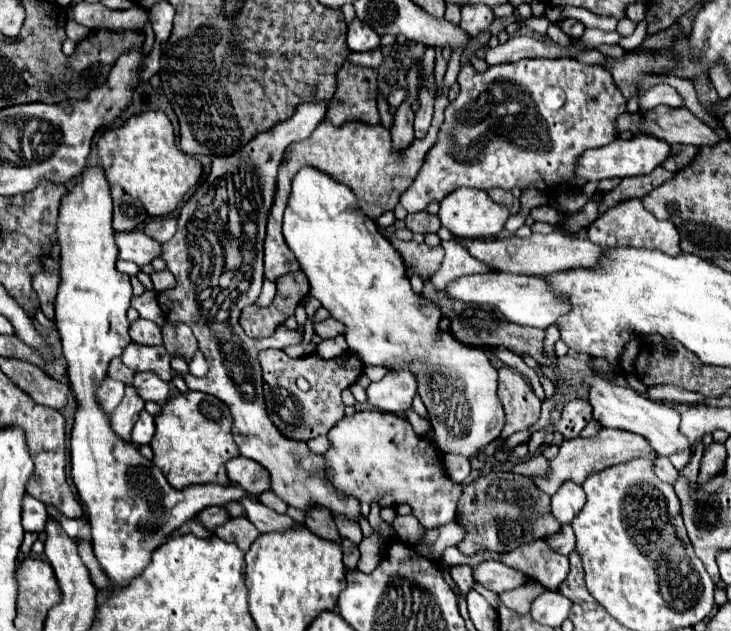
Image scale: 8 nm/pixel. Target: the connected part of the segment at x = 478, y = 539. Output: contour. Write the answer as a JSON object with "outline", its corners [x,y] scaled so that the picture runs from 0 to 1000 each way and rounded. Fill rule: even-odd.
{"outline":[[[670,748],[668,754],[646,761],[635,770],[632,789],[627,796],[624,821],[640,840],[627,868],[640,881],[651,878],[654,872],[692,875],[711,862],[755,849],[769,834],[766,827],[761,827],[761,821],[755,821],[750,796],[752,786],[741,783],[739,773],[731,770],[731,761],[725,754],[700,748]]]}

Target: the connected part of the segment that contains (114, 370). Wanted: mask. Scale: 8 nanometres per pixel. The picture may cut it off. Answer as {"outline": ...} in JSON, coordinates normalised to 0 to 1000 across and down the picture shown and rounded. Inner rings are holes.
{"outline":[[[156,567],[156,571],[150,574],[148,596],[150,596],[150,599],[156,599],[156,602],[164,602],[164,605],[170,605],[170,609],[178,609],[178,605],[181,605],[181,599],[183,599],[183,590],[181,590],[181,586],[175,586],[175,580],[170,580],[164,567]]]}

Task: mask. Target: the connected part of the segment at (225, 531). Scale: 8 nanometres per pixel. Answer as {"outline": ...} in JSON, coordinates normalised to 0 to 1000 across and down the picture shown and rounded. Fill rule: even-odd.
{"outline":[[[328,818],[328,821],[312,821],[312,827],[298,834],[293,846],[309,859],[323,859],[337,875],[356,843],[334,818]]]}

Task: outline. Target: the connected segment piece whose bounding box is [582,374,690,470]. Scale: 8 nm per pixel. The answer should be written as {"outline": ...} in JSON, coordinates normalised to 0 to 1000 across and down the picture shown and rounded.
{"outline":[[[810,593],[796,609],[799,609],[799,618],[804,624],[804,637],[807,637],[810,650],[813,650],[813,662],[826,678],[845,678],[845,681],[856,681],[856,685],[867,685],[867,688],[881,691],[889,700],[889,707],[903,723],[914,723],[917,732],[927,745],[941,735],[941,729],[944,729],[944,704],[927,685],[930,659],[927,659],[927,653],[922,650],[919,640],[895,637],[895,634],[873,624],[870,618],[865,618],[859,612],[845,612],[845,609],[834,605],[834,602],[826,602],[818,593]]]}

